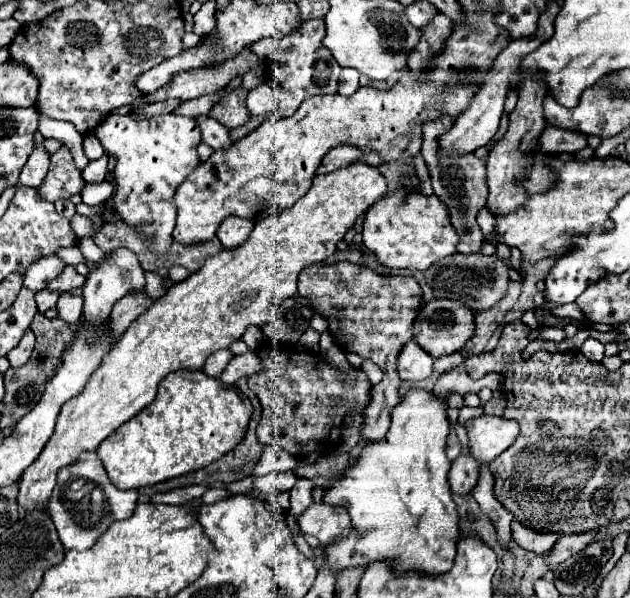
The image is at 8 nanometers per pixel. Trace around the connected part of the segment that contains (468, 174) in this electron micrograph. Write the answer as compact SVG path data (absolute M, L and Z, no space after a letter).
M446 115L440 119L434 119L432 123L424 123L424 143L422 143L422 157L430 169L430 177L432 177L432 187L436 197L448 207L450 213L450 221L452 227L456 229L456 233L460 235L460 243L456 247L456 251L460 253L478 253L482 243L484 243L484 235L480 231L480 225L476 221L476 215L480 209L486 207L486 199L488 199L488 185L486 185L486 167L484 161L478 159L476 155L462 155L462 157L440 157L440 149L438 149L438 135L446 133L448 127L452 127L452 119L448 119Z

